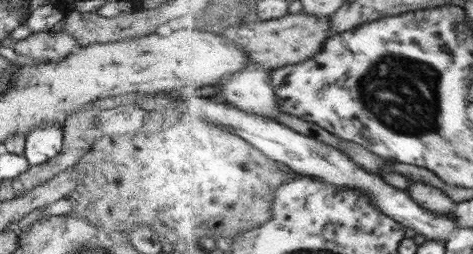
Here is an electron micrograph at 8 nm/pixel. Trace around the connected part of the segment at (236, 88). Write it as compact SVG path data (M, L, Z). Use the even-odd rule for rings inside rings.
M253 67L237 73L229 83L220 83L222 103L279 121L278 117L284 111L272 84L271 73L272 70L264 67Z

